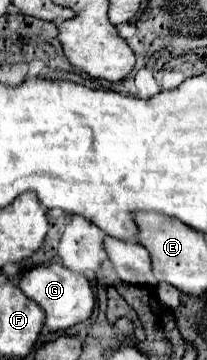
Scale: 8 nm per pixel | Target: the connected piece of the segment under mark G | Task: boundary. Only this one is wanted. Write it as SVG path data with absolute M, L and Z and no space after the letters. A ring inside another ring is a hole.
M43 263L27 269L19 279L19 289L45 311L45 327L51 331L65 331L81 321L87 321L95 307L93 285L79 273L61 263Z

